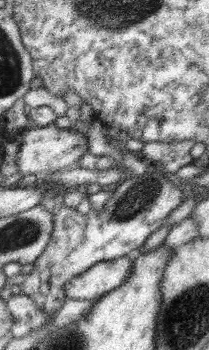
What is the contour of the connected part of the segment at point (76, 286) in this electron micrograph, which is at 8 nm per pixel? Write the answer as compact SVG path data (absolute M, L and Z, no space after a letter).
M132 255L95 263L66 283L66 298L96 300L122 285L131 266Z

